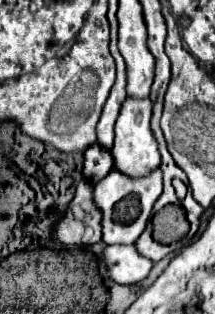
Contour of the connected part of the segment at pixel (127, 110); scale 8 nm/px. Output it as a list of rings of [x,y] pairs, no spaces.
[[[126,99],[120,111],[120,117],[116,121],[116,139],[112,147],[114,167],[118,173],[128,177],[144,177],[146,173],[152,173],[160,165],[160,153],[158,143],[150,131],[150,117],[152,117],[152,101],[150,99]]]

